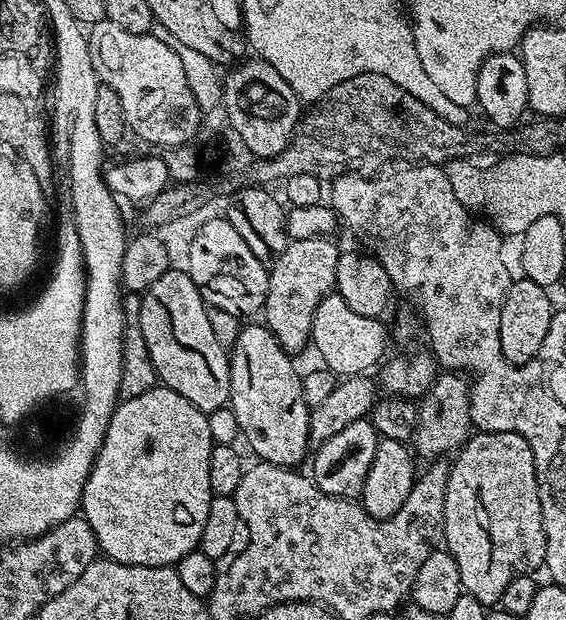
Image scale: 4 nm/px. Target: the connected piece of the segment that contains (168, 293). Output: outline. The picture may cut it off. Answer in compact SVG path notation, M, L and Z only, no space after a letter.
M171 267L151 287L145 290L141 298L141 326L143 339L147 339L147 351L151 355L151 363L155 363L158 382L164 388L175 391L187 399L203 414L210 414L217 408L229 404L229 388L231 375L229 374L229 353L226 346L215 339L215 331L211 328L209 318L210 306L199 295L195 283L184 268Z

